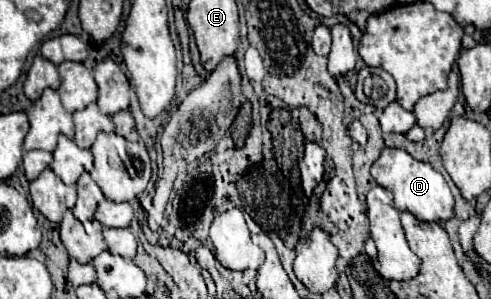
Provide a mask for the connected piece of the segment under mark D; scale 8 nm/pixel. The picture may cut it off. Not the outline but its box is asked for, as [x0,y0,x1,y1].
[371,148,455,224]

